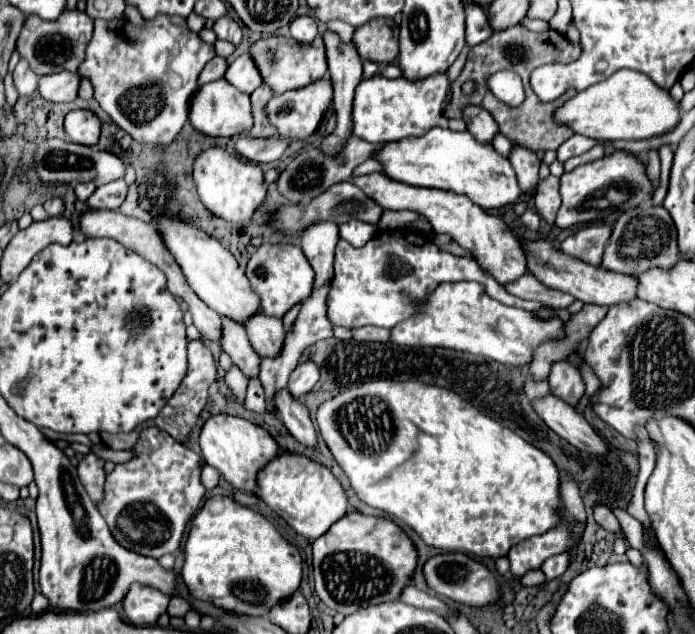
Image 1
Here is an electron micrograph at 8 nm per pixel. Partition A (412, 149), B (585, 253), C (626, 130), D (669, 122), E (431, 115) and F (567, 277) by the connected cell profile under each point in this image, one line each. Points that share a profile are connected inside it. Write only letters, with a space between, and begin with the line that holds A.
A
B
C D
E
F

